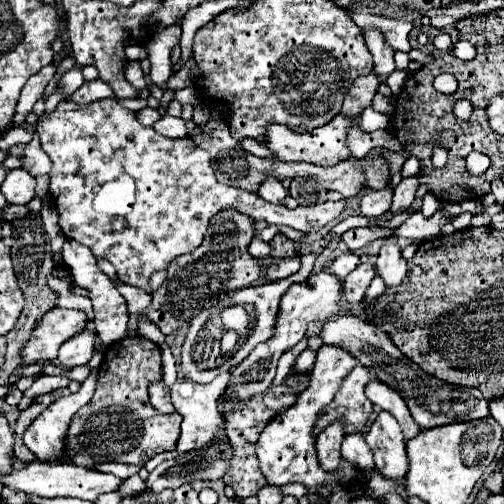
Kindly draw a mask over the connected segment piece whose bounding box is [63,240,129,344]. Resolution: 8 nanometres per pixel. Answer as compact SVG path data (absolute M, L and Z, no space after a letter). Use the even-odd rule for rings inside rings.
M65 240L63 258L65 258L65 266L71 270L73 282L79 288L85 288L89 292L89 298L93 302L93 312L95 312L95 320L93 322L95 322L97 336L103 340L103 344L113 344L117 340L123 340L127 336L127 322L129 322L127 302L119 294L115 284L97 268L97 260L95 260L93 252L87 246L83 246L83 244L75 242L75 240Z

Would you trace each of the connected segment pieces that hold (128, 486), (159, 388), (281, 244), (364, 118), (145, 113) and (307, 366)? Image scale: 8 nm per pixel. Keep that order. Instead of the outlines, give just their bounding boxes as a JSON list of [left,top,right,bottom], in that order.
[[119,474,145,496],[149,380,175,414],[269,234,297,258],[361,108,391,132],[136,106,161,126],[295,348,315,372]]

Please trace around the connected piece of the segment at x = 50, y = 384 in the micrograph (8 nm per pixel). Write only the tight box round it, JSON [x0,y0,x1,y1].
[23,376,69,398]

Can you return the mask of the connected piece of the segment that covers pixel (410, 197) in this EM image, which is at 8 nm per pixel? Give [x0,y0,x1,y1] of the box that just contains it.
[391,170,421,214]

